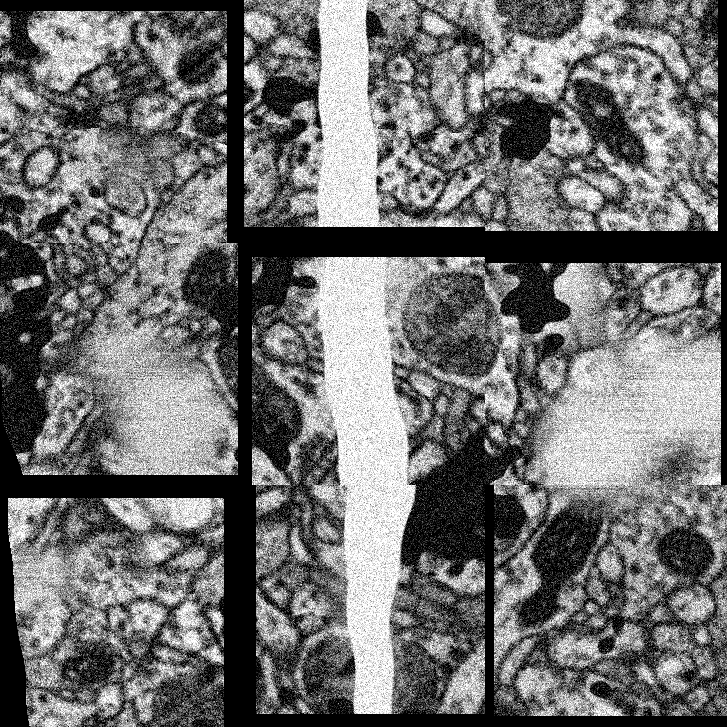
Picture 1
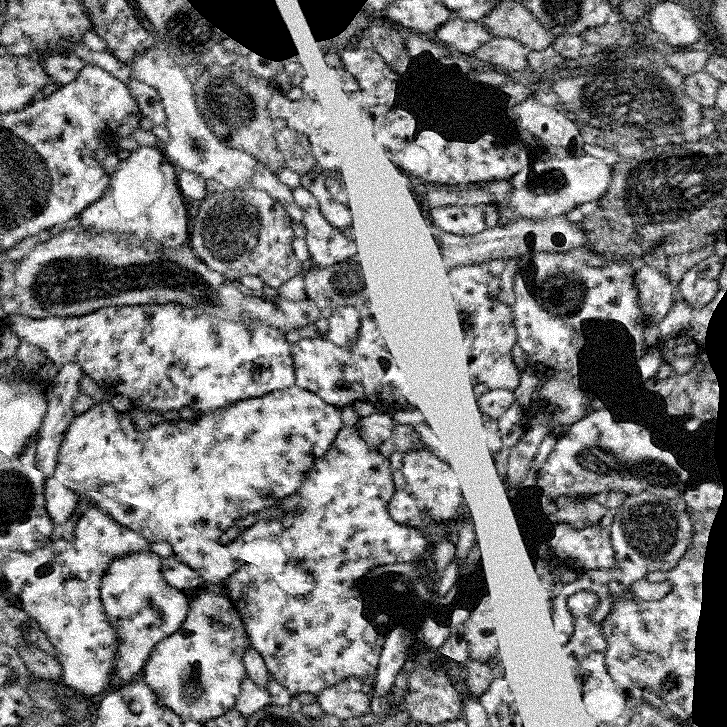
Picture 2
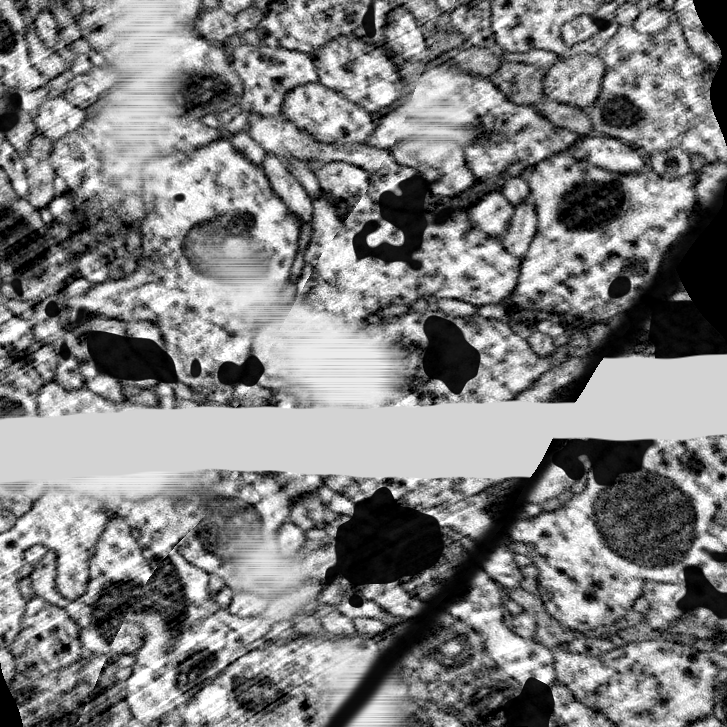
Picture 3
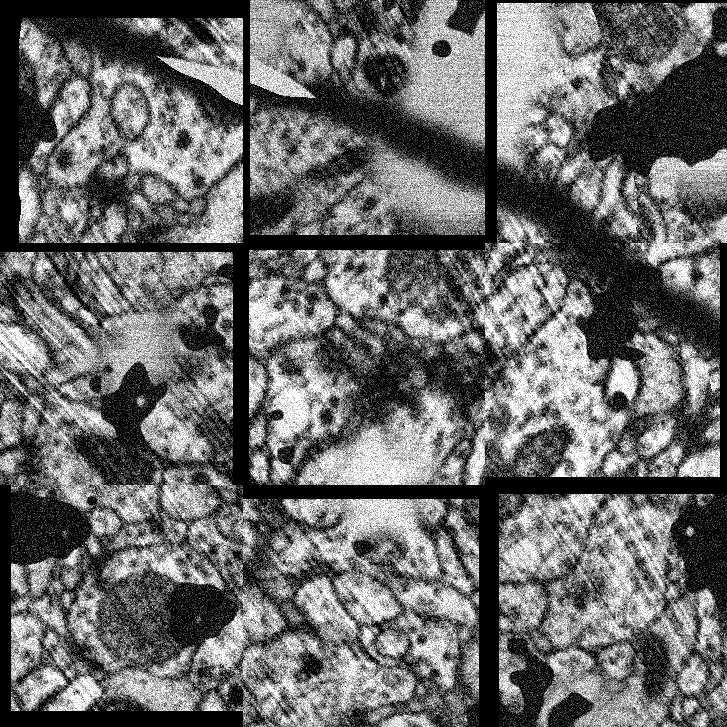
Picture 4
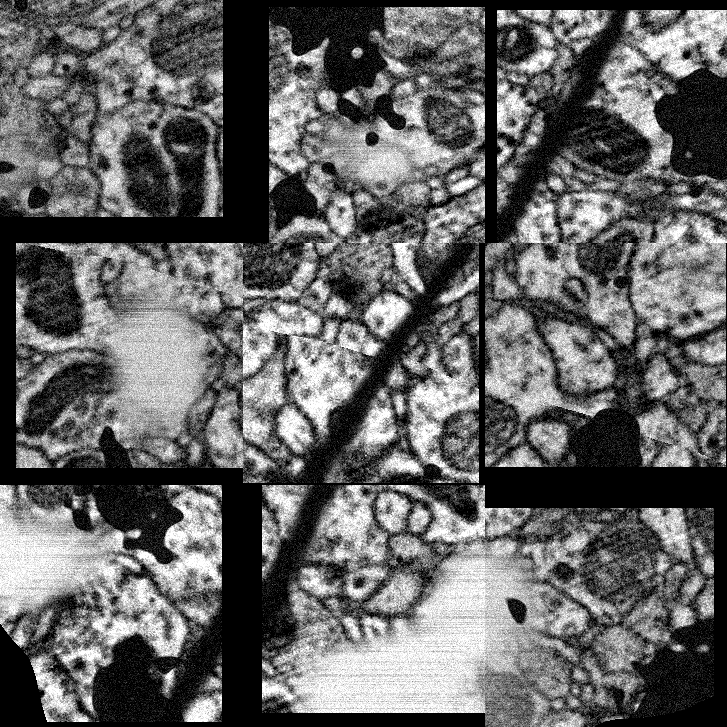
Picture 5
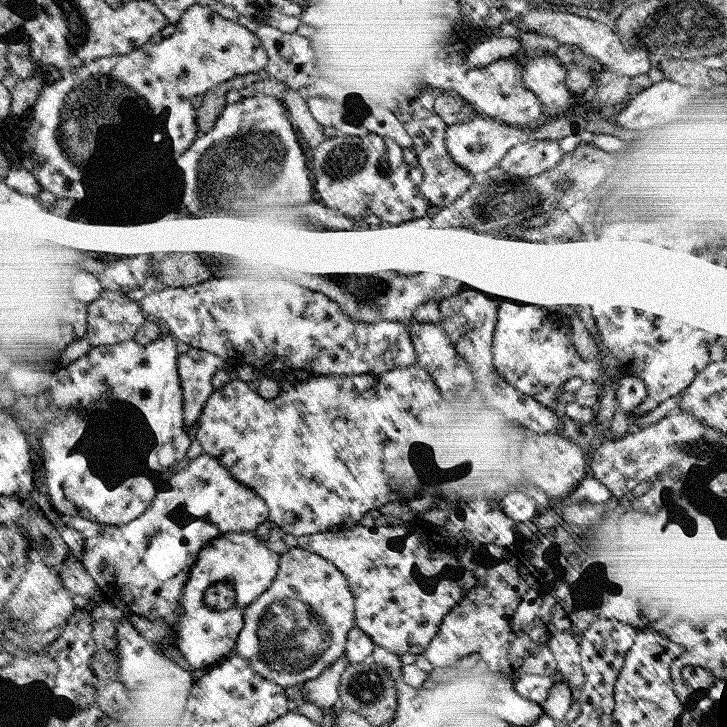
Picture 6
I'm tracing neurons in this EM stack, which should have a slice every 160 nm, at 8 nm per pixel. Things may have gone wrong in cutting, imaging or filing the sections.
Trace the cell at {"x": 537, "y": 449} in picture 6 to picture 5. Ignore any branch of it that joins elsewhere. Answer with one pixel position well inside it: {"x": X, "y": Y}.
{"x": 247, "y": 407}

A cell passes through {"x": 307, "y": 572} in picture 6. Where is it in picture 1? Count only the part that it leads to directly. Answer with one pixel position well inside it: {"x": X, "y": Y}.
{"x": 469, "y": 575}

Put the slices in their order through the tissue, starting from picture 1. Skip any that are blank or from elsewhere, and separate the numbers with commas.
1, 5, 4, 3, 2, 6

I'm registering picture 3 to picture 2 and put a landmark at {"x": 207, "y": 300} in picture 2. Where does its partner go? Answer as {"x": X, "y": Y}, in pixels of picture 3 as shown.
{"x": 431, "y": 502}

